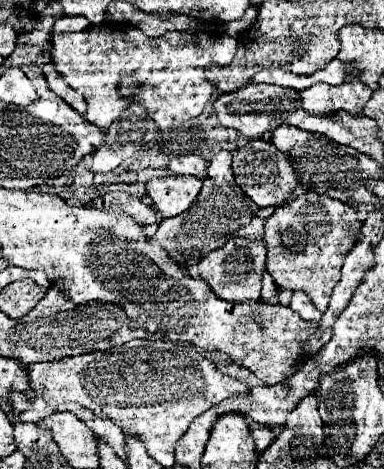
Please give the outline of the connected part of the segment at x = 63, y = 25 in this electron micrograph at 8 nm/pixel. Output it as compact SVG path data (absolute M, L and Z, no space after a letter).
M63 16L63 18L57 18L57 20L55 20L55 26L51 28L51 38L55 38L55 34L81 32L81 30L87 28L87 26L89 26L89 22L87 22L87 18L83 18L83 16L75 16L75 18Z

